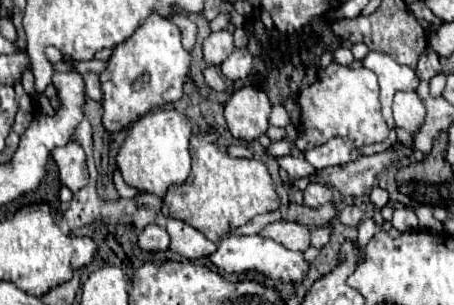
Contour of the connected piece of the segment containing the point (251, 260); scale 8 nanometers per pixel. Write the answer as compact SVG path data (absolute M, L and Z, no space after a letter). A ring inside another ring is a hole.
M227 235L219 241L219 247L215 253L211 253L207 257L217 269L225 271L225 273L245 273L245 271L261 271L271 279L281 279L281 281L299 281L303 279L303 275L309 269L309 263L303 259L303 253L295 253L289 251L287 247L283 247L281 243L273 241L273 239L263 239L259 235Z

